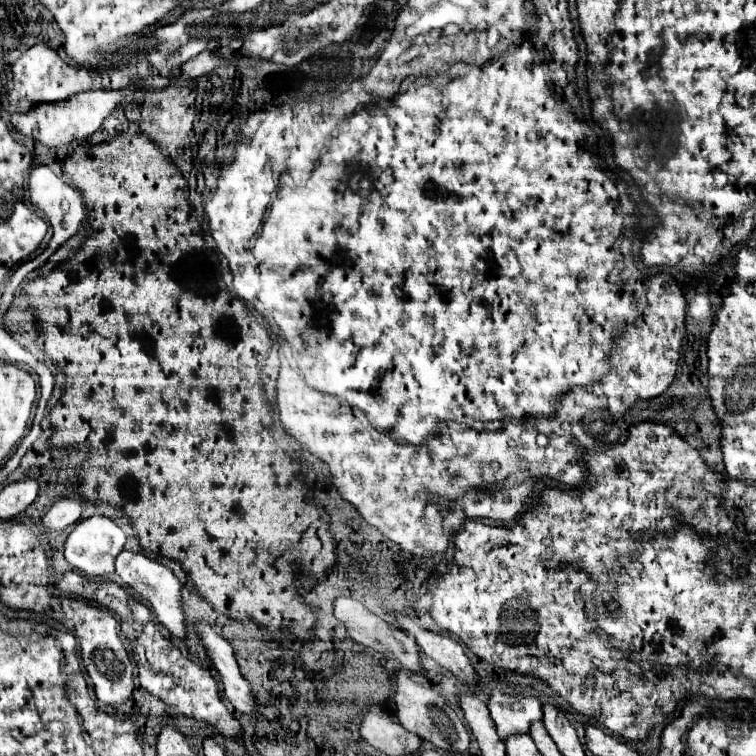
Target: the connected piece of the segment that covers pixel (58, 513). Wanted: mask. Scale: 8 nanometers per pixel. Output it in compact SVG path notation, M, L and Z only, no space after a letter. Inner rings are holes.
M63 497L43 515L41 525L49 533L61 533L69 525L77 523L79 517L81 517L81 499L79 497Z

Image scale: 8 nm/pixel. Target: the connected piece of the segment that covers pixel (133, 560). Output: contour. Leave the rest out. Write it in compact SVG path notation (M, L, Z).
M121 551L117 561L115 561L115 567L117 567L117 575L135 591L139 593L141 597L145 597L145 601L153 607L153 611L157 613L157 619L159 623L163 623L171 635L175 637L181 637L185 639L187 637L187 615L185 615L185 601L181 599L181 581L175 577L175 573L161 565L161 563L155 563L151 561L149 557L141 555L141 553L131 553L131 551Z

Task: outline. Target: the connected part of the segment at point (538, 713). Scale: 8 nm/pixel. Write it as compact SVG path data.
M493 693L487 707L503 741L507 741L507 737L513 737L515 733L529 733L531 723L543 719L541 703L533 697L511 697L505 693Z

